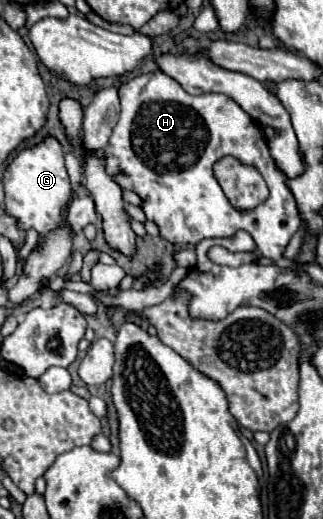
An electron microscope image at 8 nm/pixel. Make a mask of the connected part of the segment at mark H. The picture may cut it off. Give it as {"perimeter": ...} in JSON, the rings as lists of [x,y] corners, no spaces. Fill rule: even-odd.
{"perimeter":[[[161,71],[139,75],[119,87],[121,113],[113,129],[109,145],[103,151],[103,165],[109,177],[113,177],[123,189],[131,189],[141,197],[141,209],[145,217],[159,227],[159,235],[173,245],[195,245],[207,237],[227,237],[235,231],[249,231],[257,243],[257,255],[279,261],[291,237],[303,225],[295,197],[287,187],[287,177],[271,159],[267,139],[261,125],[253,121],[231,97],[223,93],[189,95],[171,77]],[[223,155],[235,155],[241,163],[253,165],[265,177],[269,187],[269,199],[253,211],[239,213],[231,207],[223,189],[213,175],[213,163]]]}

